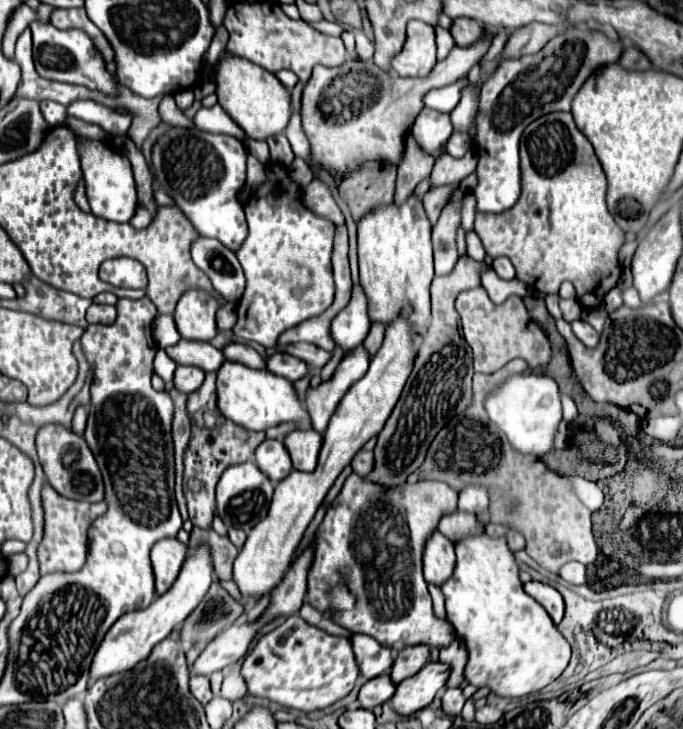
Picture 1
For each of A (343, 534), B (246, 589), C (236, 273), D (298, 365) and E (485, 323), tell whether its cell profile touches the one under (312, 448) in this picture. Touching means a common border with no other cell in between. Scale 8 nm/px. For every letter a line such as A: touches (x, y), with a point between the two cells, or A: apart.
A: apart
B: touches (317, 460)
C: apart
D: apart
E: apart

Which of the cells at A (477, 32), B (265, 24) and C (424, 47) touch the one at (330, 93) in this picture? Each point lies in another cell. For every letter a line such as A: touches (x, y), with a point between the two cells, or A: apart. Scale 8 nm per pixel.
A: touches (474, 43)
B: touches (326, 66)
C: touches (415, 77)

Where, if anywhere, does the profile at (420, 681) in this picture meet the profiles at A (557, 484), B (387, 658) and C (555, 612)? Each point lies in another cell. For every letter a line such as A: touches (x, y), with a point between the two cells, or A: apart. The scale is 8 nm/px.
A: apart
B: apart
C: apart

